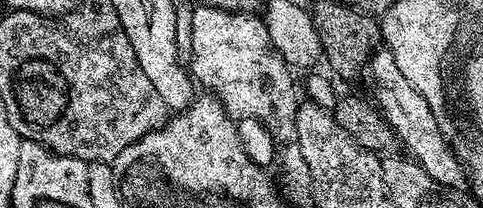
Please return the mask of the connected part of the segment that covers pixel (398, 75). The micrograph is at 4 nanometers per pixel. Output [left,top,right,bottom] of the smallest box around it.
[362,46,466,188]

